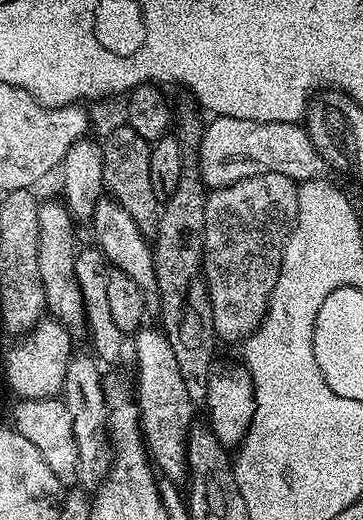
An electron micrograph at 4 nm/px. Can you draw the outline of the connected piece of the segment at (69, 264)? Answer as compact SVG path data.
M44 200L40 204L37 211L37 268L41 271L41 287L45 287L47 296L46 312L70 331L83 329L87 324L87 312L75 270L75 229L77 222L62 200Z

